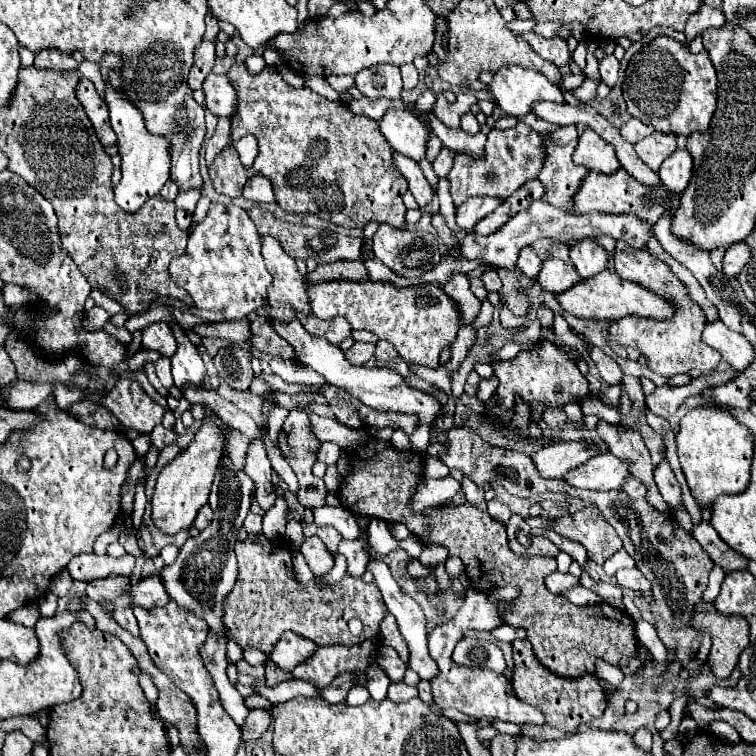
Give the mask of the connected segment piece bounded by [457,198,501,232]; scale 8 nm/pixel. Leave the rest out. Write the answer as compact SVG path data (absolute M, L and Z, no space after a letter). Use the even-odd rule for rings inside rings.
M471 198L463 206L457 208L457 226L465 232L471 232L473 226L491 214L501 202L495 202L495 198Z

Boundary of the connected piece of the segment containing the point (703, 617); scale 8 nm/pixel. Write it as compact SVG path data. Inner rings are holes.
M697 602L691 614L691 626L709 632L713 640L709 670L717 678L729 678L737 666L739 654L749 646L749 626L743 618L727 618L719 614L711 602Z

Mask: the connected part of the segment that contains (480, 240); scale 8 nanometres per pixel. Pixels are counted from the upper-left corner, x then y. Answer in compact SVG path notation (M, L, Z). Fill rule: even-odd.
M541 198L541 200L535 200L527 210L523 210L515 218L511 218L511 222L507 222L507 226L503 226L503 230L497 230L495 234L489 234L489 236L483 236L477 232L467 234L461 244L461 252L463 252L463 258L467 258L467 260L481 258L499 268L515 270L519 250L525 246L531 246L535 240L547 238L547 240L555 240L561 244L569 244L573 240L581 240L587 236L601 236L601 234L607 234L615 240L623 238L633 248L645 248L645 244L651 236L651 226L645 220L641 220L637 214L603 214L603 212L571 214L571 212L551 206L549 202L545 202Z

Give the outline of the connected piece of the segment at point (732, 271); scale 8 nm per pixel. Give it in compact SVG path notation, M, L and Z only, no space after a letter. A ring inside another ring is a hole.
M731 244L727 250L725 250L725 256L723 256L723 272L727 276L737 276L739 270L747 264L747 258L751 256L751 250L749 246L743 246L743 244Z

